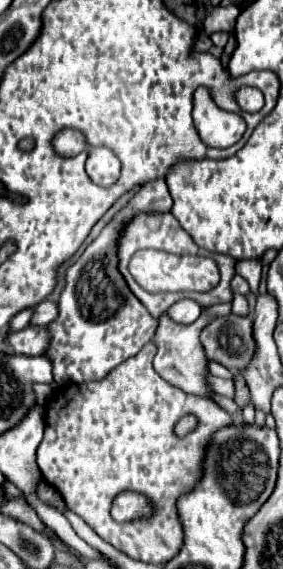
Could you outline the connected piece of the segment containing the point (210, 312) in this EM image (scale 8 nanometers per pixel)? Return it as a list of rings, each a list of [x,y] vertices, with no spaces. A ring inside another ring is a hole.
[[[231,303],[206,307],[202,311],[202,315],[198,317],[198,321],[190,323],[190,325],[178,325],[172,319],[168,319],[168,315],[164,313],[164,317],[160,319],[160,325],[158,325],[158,333],[154,335],[154,341],[152,341],[158,347],[158,353],[154,357],[154,369],[160,373],[160,377],[166,379],[170,385],[176,385],[178,389],[186,391],[186,393],[212,399],[216,393],[214,393],[214,389],[210,387],[210,381],[208,381],[210,359],[206,357],[204,347],[200,343],[200,333],[206,325],[210,325],[210,321],[214,321],[218,317],[226,317],[228,313],[231,313]]]

